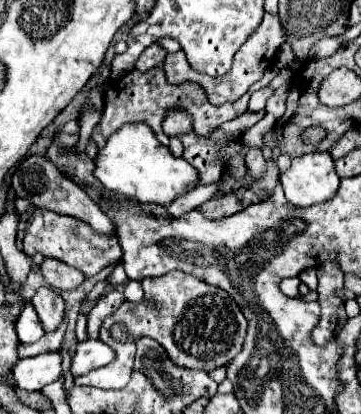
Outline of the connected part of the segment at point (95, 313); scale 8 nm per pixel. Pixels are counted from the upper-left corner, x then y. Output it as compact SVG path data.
M113 290L102 295L87 315L87 333L89 339L97 339L103 321L116 311L125 301L124 294Z

